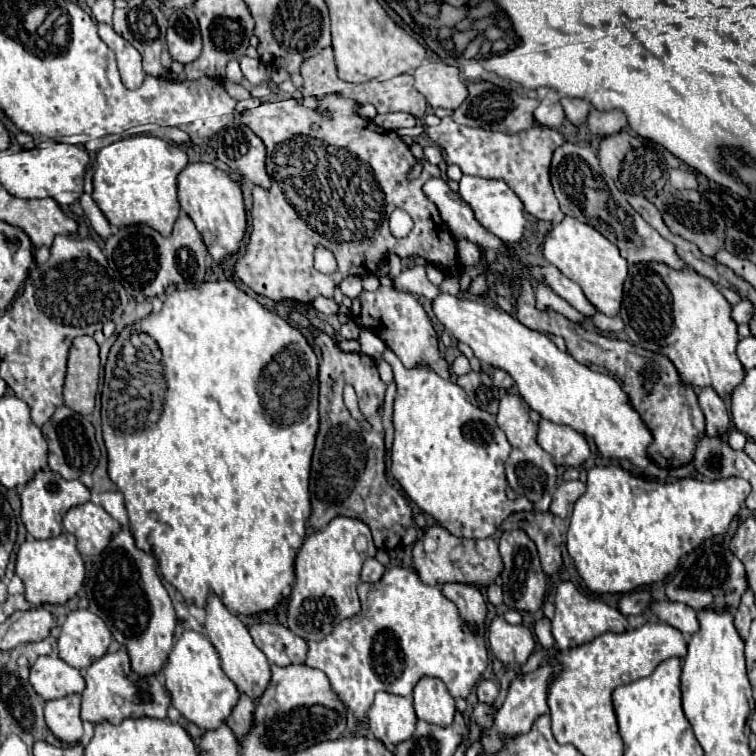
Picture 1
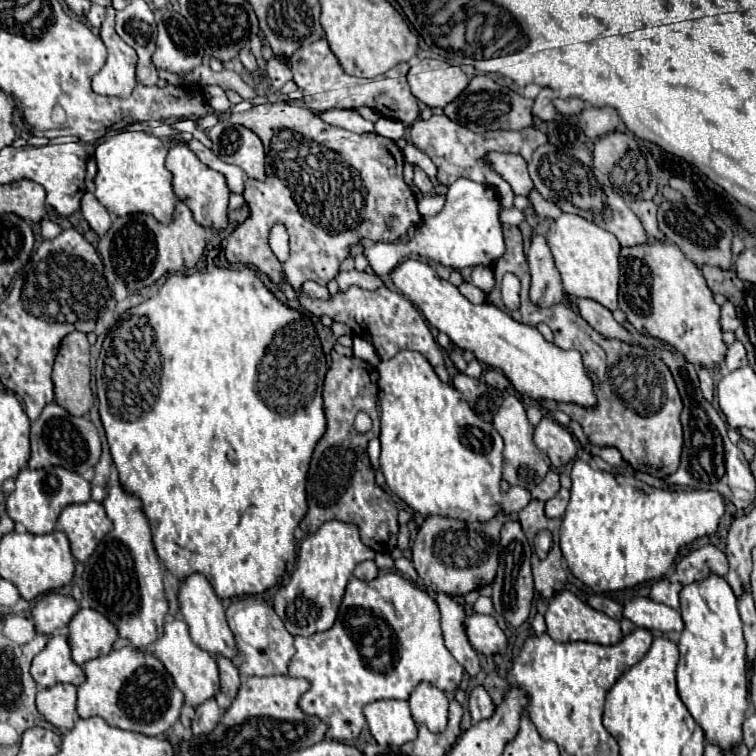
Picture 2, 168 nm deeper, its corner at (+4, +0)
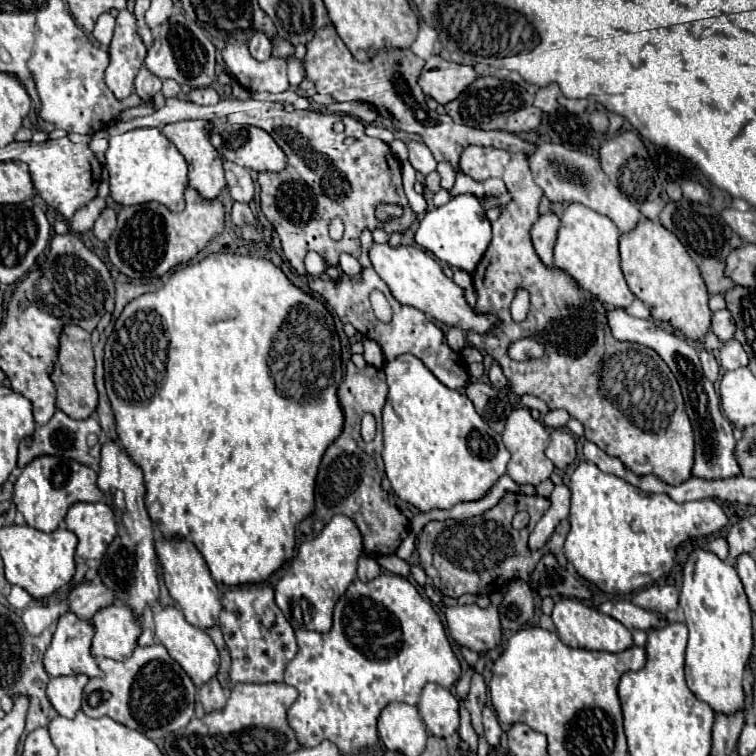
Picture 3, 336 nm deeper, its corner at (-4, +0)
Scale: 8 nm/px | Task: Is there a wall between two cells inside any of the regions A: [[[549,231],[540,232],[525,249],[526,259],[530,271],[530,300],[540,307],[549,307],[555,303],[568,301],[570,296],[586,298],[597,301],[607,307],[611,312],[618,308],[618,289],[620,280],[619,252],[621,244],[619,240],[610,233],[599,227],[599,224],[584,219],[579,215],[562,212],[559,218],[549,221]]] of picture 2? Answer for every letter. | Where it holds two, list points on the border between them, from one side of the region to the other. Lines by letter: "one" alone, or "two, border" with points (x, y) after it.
A: two, border (544, 233), (543, 235), (550, 250), (554, 267), (559, 275), (562, 291), (568, 297)

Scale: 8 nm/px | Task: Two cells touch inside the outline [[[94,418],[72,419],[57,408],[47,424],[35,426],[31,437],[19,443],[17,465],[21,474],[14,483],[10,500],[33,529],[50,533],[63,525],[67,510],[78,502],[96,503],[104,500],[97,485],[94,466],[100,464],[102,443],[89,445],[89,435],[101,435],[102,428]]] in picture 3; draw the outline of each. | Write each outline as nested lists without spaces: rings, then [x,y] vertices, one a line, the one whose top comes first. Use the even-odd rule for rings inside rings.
[[[57,408],[57,411],[48,420],[47,424],[35,426],[31,437],[26,437],[19,443],[18,467],[22,470],[31,463],[31,460],[37,459],[40,456],[50,455],[71,459],[76,463],[86,465],[86,467],[94,468],[94,466],[100,464],[102,443],[97,443],[97,445],[91,447],[89,445],[89,435],[101,435],[102,428],[99,425],[99,422],[94,418],[85,420],[72,419],[70,415],[66,415],[65,412]]]
[[[50,455],[40,456],[31,460],[31,463],[21,470],[19,478],[14,483],[14,492],[11,494],[10,500],[15,504],[16,511],[23,514],[23,518],[29,527],[50,533],[63,525],[67,510],[73,504],[78,502],[96,503],[104,500],[103,492],[97,485],[97,478],[98,474],[92,467],[86,467],[86,465],[76,463],[71,459]]]

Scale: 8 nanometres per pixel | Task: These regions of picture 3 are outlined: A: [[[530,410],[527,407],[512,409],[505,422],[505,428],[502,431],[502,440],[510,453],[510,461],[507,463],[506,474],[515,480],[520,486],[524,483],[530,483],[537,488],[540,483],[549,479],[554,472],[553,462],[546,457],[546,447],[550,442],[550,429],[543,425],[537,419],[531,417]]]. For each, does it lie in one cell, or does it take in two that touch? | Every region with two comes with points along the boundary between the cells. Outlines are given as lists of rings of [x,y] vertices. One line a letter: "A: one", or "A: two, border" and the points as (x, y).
A: one

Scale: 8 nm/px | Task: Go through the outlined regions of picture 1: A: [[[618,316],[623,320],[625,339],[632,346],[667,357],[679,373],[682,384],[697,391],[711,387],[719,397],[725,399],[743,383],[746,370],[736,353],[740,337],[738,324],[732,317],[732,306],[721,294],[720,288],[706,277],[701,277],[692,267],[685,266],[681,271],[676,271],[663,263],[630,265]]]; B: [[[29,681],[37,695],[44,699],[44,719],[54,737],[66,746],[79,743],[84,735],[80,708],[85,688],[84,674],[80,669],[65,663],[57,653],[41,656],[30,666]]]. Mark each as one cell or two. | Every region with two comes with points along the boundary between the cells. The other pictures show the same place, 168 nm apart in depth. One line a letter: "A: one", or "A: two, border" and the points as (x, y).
A: one
B: two, border (81, 695), (76, 693), (67, 694), (44, 702)

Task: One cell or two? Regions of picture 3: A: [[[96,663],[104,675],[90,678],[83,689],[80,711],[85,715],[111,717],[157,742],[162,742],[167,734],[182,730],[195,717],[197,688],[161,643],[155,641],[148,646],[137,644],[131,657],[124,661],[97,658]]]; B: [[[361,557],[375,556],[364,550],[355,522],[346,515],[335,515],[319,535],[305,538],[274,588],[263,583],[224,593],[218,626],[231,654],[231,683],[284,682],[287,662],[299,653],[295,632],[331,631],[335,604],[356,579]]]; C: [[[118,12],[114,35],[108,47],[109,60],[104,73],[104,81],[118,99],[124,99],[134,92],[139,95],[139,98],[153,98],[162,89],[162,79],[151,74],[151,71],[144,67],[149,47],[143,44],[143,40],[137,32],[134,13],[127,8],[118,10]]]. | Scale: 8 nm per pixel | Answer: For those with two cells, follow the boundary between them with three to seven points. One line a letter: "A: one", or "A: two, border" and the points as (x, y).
A: one
B: two, border (274, 588), (274, 602), (294, 632)
C: two, border (143, 66), (134, 76), (134, 91)

